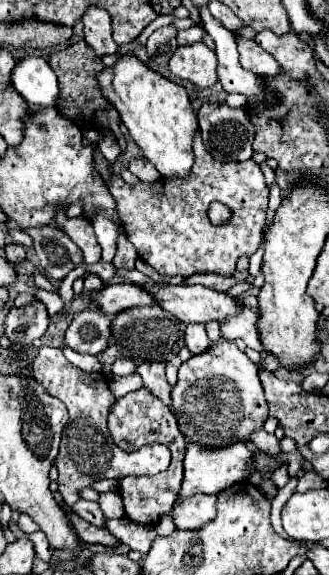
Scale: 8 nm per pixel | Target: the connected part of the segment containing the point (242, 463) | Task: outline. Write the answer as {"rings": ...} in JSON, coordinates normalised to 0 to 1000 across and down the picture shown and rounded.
{"rings":[[[568,767],[568,791],[562,791],[562,833],[556,833],[556,847],[550,847],[550,861],[556,868],[587,864],[599,857],[672,857],[690,847],[702,847],[708,840],[745,833],[763,816],[757,816],[757,802],[763,802],[769,788],[751,781],[745,770],[714,770],[702,777],[678,777],[678,781],[617,781],[599,777],[593,770]]]}

